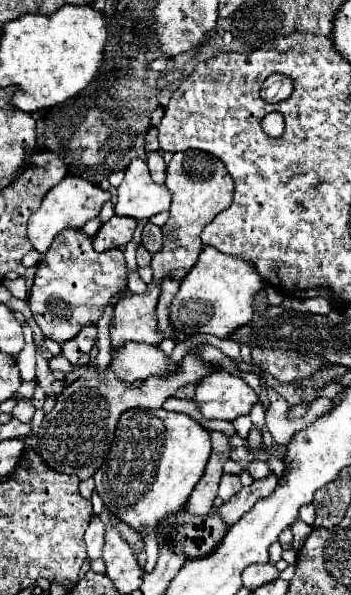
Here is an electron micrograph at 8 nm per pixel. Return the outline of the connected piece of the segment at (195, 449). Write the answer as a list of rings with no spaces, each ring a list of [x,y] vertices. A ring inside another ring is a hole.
[[[130,409],[124,411],[124,415],[118,419],[110,453],[106,461],[100,465],[100,469],[94,473],[96,491],[110,513],[114,513],[128,527],[132,527],[140,537],[144,537],[146,529],[160,531],[166,515],[174,515],[184,507],[186,499],[190,497],[190,491],[202,477],[208,457],[210,431],[194,419],[190,419],[188,415],[164,409]]]

